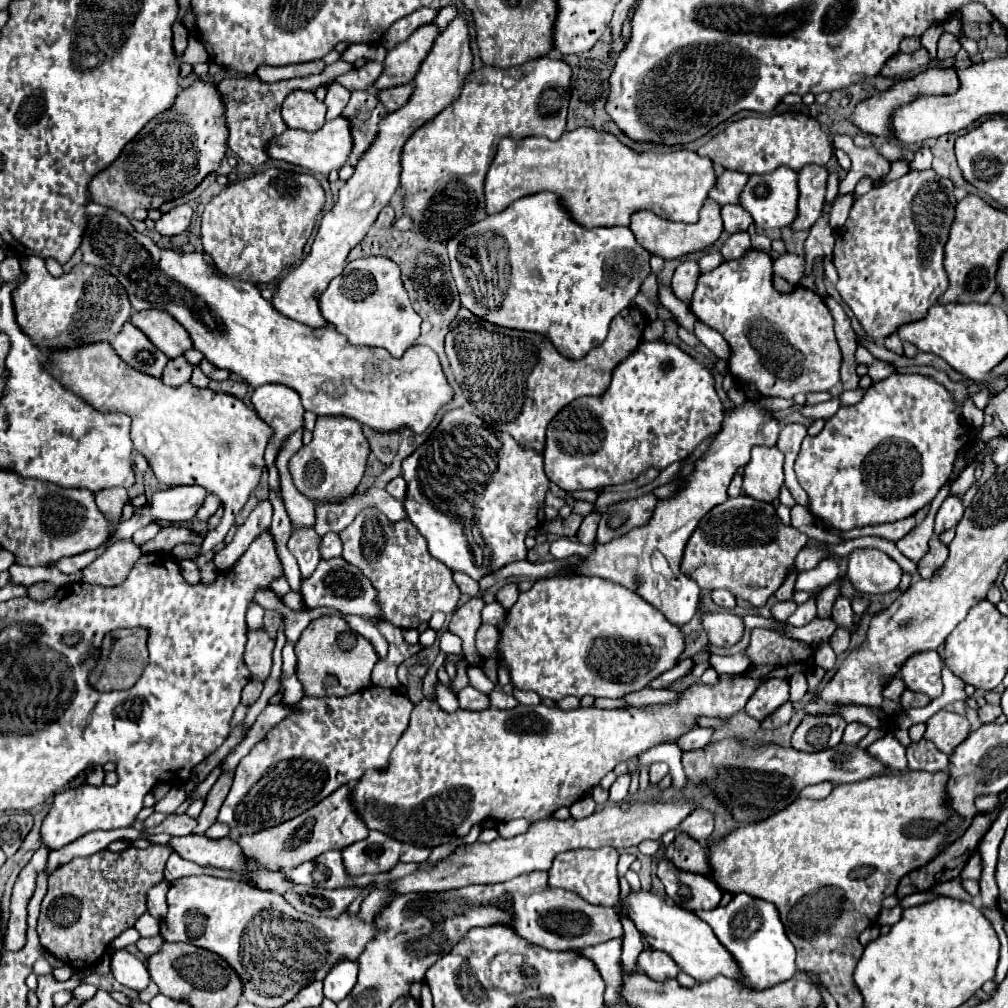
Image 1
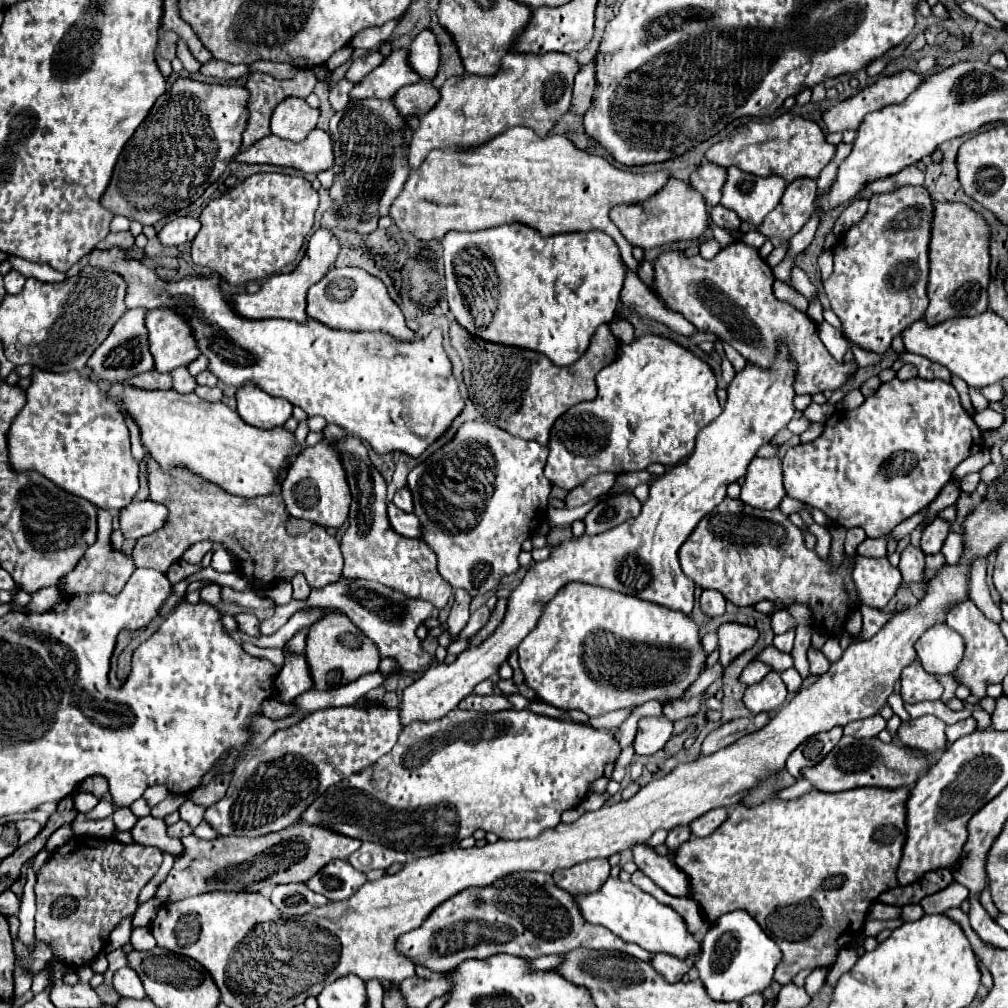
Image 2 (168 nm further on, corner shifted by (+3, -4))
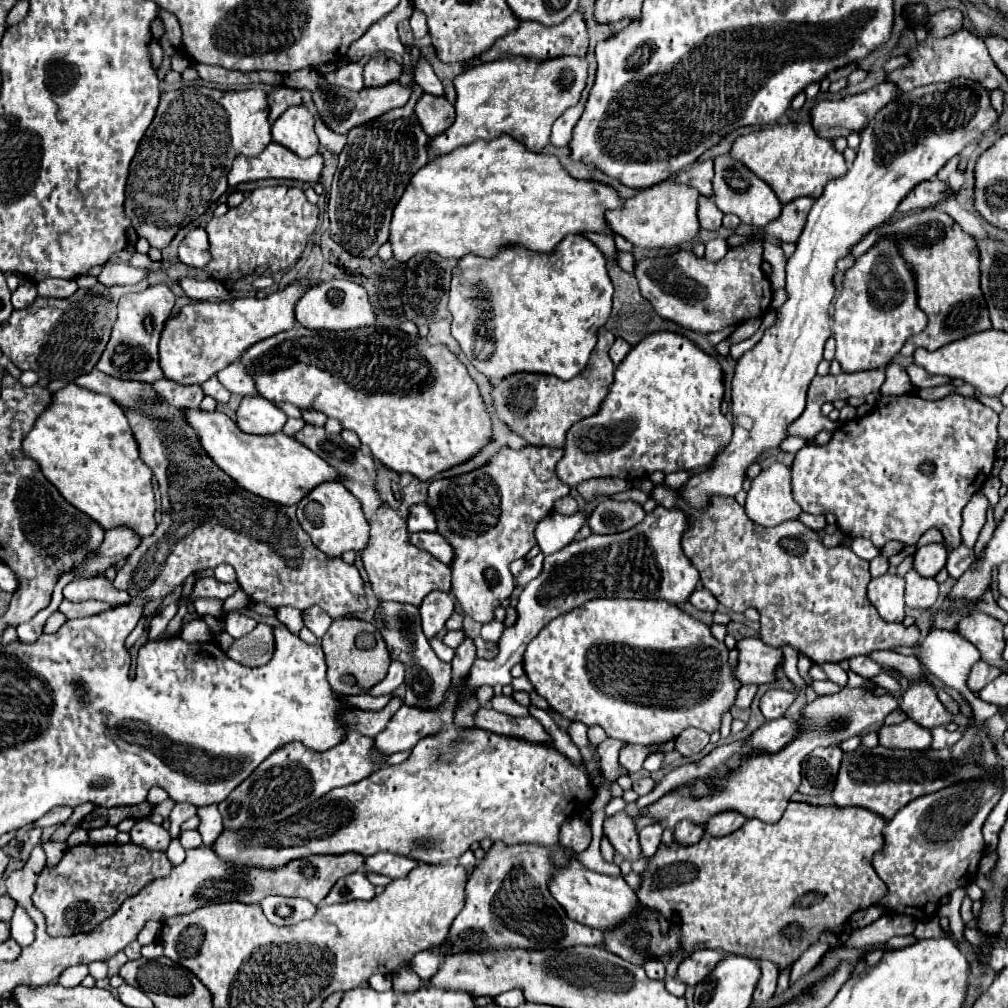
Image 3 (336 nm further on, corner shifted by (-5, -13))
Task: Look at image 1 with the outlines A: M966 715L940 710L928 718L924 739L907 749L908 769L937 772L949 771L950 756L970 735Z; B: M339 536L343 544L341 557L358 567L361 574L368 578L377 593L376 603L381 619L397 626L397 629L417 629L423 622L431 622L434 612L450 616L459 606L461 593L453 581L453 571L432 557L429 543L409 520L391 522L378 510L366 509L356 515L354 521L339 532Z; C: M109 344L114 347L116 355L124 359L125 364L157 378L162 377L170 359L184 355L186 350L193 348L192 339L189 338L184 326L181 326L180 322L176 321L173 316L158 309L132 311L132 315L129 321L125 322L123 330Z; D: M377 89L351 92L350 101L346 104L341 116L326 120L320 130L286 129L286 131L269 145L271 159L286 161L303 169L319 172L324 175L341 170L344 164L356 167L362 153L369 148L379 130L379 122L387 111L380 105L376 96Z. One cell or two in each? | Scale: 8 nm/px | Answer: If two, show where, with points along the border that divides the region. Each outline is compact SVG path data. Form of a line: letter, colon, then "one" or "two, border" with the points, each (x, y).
A: two, border (924, 739), (931, 741), (949, 757)
B: one
C: two, border (129, 321), (150, 340), (171, 358)
D: two, border (341, 115), (350, 123), (353, 146), (348, 157), (349, 162)

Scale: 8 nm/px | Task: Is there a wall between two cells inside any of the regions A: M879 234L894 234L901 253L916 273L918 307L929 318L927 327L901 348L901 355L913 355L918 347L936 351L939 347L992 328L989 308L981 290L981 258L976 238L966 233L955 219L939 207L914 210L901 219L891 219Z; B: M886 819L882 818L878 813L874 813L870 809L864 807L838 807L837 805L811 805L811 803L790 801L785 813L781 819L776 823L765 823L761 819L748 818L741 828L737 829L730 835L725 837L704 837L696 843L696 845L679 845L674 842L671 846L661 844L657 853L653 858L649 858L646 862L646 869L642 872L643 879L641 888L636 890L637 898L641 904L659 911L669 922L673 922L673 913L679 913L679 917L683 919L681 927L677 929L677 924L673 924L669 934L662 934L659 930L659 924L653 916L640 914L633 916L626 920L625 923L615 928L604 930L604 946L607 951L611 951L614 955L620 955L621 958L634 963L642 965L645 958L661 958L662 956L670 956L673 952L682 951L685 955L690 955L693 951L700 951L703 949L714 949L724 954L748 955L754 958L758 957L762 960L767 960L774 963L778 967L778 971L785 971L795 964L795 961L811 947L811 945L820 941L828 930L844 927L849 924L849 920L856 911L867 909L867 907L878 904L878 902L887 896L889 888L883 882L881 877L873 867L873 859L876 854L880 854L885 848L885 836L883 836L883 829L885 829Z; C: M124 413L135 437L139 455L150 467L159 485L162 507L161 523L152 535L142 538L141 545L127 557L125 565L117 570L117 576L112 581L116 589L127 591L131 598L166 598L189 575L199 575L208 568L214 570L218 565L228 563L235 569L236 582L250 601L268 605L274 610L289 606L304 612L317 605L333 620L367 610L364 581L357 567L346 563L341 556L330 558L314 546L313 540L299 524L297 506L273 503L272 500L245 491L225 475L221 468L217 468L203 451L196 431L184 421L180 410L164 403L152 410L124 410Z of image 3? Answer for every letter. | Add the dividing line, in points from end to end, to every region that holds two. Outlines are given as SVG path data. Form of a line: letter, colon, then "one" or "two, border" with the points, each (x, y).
A: one
B: one
C: one

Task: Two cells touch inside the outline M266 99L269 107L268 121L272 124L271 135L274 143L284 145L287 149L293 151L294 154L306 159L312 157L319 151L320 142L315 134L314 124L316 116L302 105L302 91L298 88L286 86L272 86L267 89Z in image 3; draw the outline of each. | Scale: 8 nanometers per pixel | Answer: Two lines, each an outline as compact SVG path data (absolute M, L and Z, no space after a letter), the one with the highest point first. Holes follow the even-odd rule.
M281 84L267 89L266 99L269 107L268 121L273 124L289 107L302 104L302 91Z
M302 104L289 107L272 124L272 140L303 159L312 157L320 148L314 129L316 118Z

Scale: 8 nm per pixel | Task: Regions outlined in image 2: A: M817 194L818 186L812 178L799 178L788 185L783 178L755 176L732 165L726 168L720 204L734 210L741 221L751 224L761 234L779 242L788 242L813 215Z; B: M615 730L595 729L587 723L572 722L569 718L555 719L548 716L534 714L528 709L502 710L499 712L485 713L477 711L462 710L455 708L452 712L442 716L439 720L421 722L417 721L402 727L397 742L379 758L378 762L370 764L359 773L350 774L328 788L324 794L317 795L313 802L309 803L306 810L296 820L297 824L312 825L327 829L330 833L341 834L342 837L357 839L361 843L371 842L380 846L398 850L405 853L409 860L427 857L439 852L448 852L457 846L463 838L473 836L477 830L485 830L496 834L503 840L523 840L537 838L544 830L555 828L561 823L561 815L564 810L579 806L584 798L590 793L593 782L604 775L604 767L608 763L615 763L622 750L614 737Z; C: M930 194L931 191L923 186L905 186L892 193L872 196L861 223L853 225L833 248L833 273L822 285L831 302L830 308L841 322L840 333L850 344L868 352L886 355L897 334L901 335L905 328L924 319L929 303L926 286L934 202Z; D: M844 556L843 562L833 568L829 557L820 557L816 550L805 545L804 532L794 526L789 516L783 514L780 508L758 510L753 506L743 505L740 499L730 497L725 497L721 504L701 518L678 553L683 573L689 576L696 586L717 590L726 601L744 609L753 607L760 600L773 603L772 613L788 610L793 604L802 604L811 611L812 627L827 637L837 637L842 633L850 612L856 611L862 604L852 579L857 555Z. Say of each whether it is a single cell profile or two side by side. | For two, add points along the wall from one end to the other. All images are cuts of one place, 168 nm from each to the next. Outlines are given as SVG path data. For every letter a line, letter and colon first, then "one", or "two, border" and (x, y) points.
A: two, border (787, 184), (776, 205), (756, 227)
B: one
C: one
D: one

